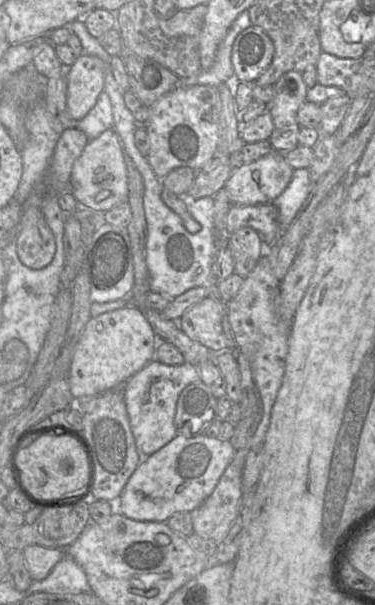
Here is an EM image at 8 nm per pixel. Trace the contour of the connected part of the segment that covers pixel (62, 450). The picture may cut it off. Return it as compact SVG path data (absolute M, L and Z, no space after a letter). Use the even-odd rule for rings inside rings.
M46 434L22 448L16 457L24 486L36 498L53 499L81 492L87 483L88 466L80 443L70 436Z

